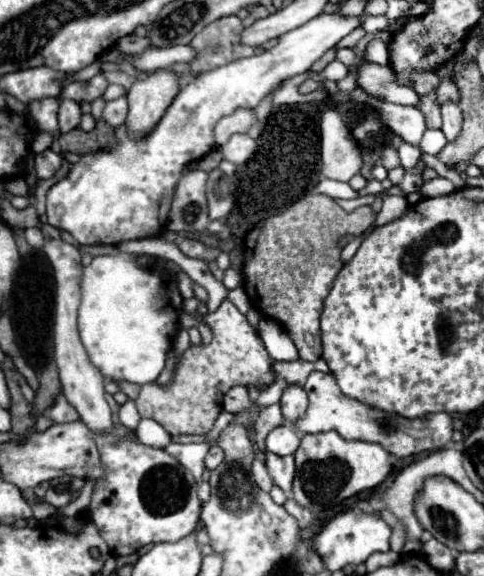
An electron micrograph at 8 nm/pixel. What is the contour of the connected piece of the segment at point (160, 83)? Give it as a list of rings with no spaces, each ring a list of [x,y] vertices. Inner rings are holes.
[[[153,72],[137,80],[127,92],[129,114],[125,120],[133,140],[143,140],[155,130],[173,98],[179,92],[179,82],[173,72]]]

